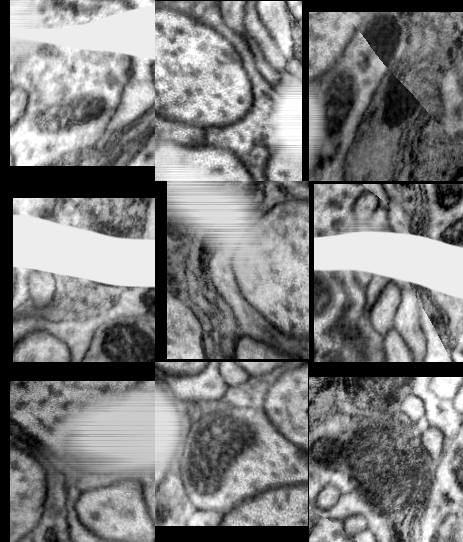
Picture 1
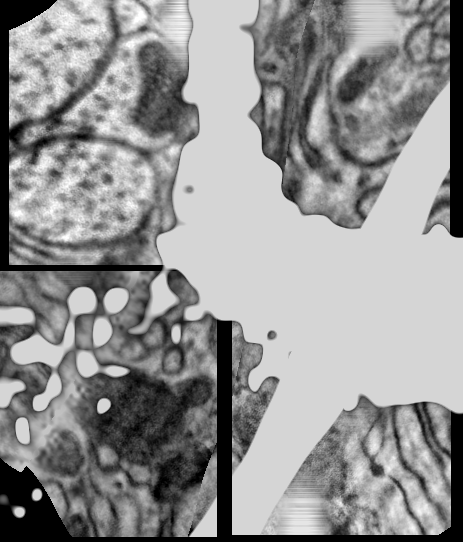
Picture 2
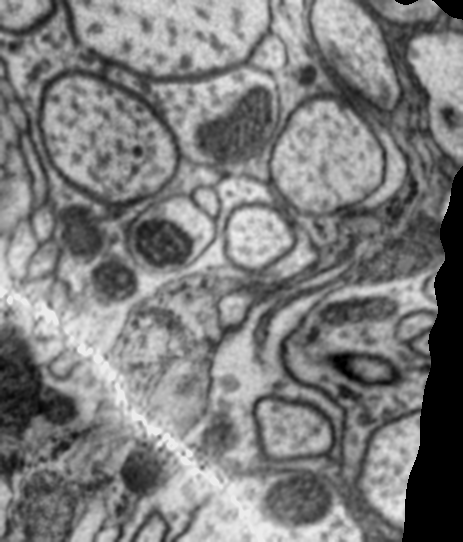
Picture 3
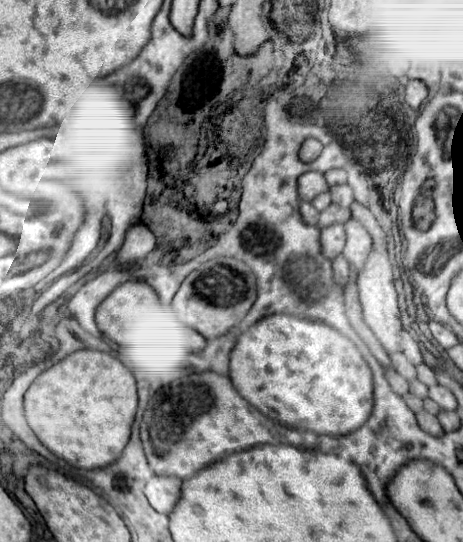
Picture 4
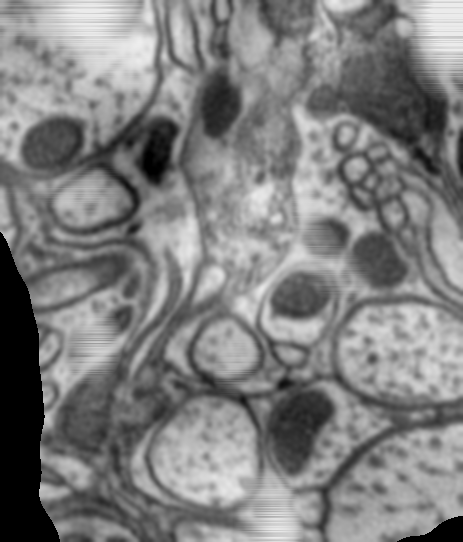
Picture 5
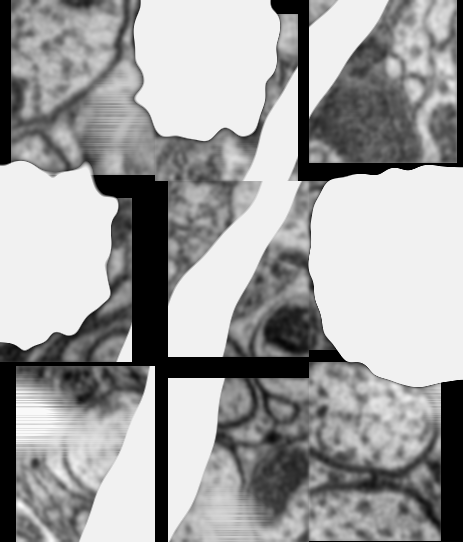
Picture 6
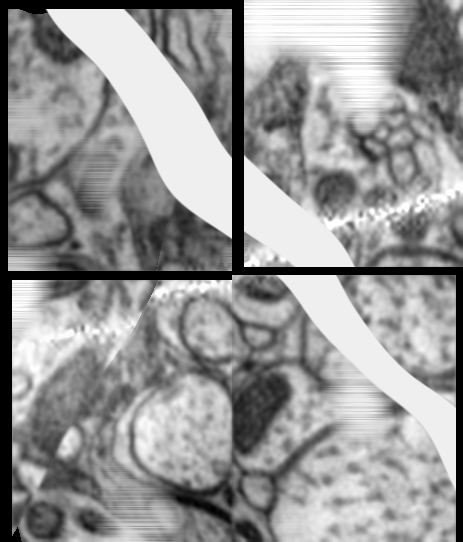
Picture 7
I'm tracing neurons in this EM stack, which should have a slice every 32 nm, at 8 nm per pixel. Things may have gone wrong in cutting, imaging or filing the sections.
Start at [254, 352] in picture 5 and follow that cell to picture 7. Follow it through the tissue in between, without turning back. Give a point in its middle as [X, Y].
[211, 333]

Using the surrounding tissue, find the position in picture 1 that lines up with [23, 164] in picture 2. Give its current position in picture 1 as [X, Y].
[211, 115]

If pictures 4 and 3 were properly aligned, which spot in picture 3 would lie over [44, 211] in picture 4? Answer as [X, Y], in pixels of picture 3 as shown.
[318, 355]

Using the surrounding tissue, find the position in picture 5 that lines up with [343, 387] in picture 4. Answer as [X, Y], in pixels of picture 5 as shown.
[448, 353]

